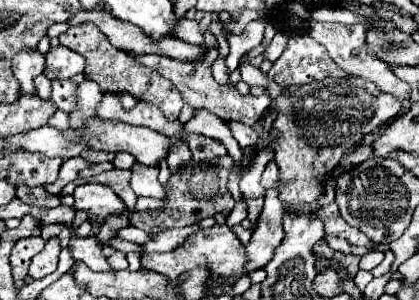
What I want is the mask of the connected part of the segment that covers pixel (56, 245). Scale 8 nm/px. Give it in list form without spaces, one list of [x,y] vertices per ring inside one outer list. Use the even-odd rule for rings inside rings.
[[[57,237],[49,239],[45,243],[45,249],[41,253],[37,253],[33,259],[31,259],[31,269],[29,269],[29,275],[33,279],[43,279],[45,275],[53,273],[57,269],[57,259],[59,259],[59,253],[61,253],[61,243]]]

